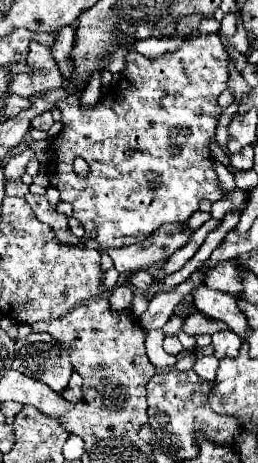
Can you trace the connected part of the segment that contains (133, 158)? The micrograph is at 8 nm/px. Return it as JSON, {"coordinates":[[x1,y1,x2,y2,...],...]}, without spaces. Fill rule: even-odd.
{"coordinates":[[206,34,182,44,176,52,168,52,154,60,130,52,122,80,114,86,126,90,106,92,94,108,80,108,80,94,58,102,64,130,50,140,46,150,46,176,50,186,60,190,62,202,72,204,72,216,80,220,84,232,94,234,102,252,138,244,162,224,185,223,199,210,202,198,216,202,222,196,216,186,218,178,212,168,208,142,214,138,214,128,222,114,216,100,226,90,226,80,228,52,218,34],[76,156,82,156,90,166,90,172,84,178,74,172,72,162]]}

